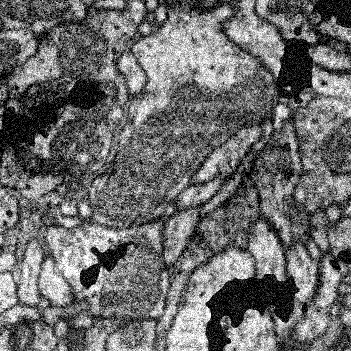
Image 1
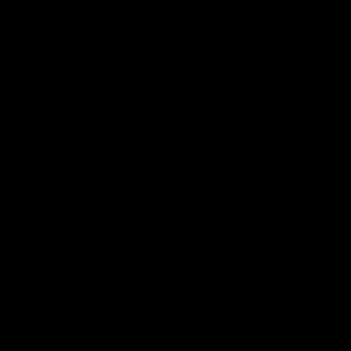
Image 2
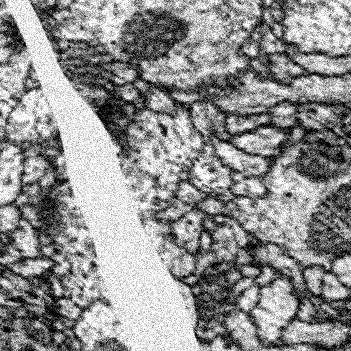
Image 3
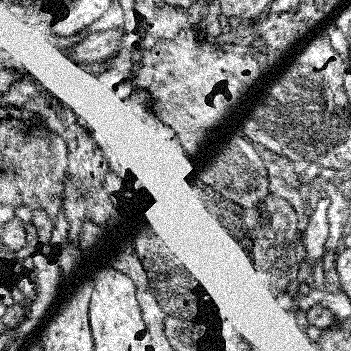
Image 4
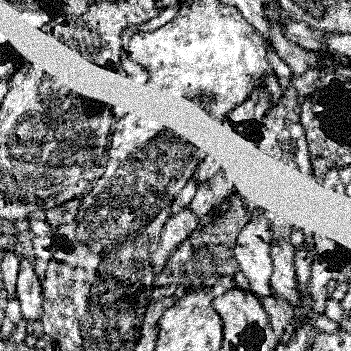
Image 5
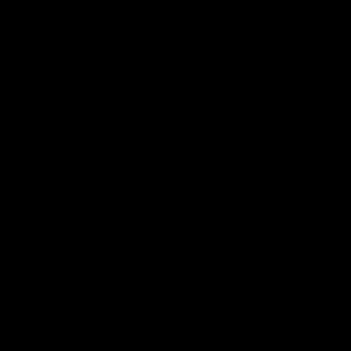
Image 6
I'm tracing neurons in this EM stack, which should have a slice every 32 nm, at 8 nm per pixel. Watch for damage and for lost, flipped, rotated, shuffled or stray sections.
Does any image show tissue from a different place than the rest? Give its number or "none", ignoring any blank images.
3

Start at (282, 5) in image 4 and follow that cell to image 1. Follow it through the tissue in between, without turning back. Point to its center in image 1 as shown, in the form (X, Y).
(114, 1)

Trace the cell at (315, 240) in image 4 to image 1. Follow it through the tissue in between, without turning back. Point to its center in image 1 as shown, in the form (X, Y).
(50, 284)

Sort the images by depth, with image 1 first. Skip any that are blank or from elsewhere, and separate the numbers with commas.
1, 5, 4

